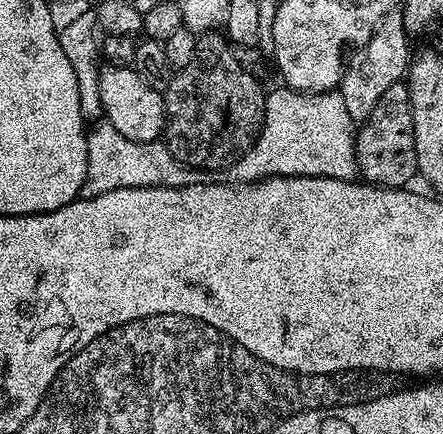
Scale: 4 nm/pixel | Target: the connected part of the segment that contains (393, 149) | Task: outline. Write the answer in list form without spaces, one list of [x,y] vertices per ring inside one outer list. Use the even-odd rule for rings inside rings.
[[[406,82],[389,85],[377,101],[373,113],[362,120],[355,133],[355,165],[358,174],[372,185],[406,188],[411,178],[416,178],[419,166],[413,137],[413,109]]]

